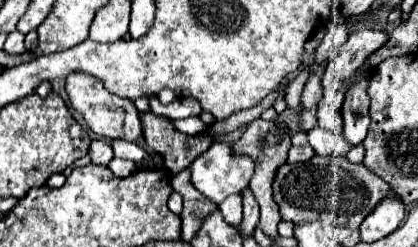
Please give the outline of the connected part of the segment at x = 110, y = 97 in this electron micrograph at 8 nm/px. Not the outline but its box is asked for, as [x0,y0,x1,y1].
[66,73,142,141]

